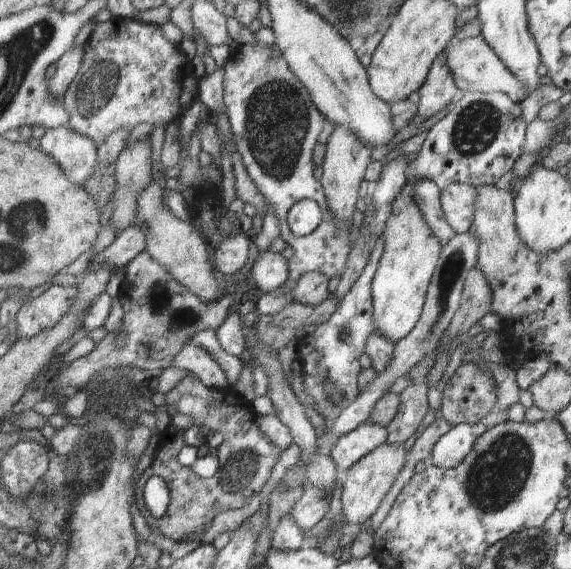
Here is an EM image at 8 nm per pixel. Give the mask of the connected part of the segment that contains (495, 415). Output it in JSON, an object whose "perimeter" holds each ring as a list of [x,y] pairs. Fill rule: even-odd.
{"perimeter":[[[492,410],[475,424],[463,423],[451,427],[445,434],[442,434],[432,450],[430,450],[429,463],[436,468],[450,469],[462,462],[462,458],[468,454],[474,440],[492,426],[503,423],[507,420],[507,410]]]}

